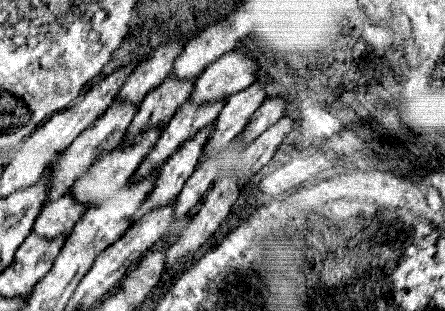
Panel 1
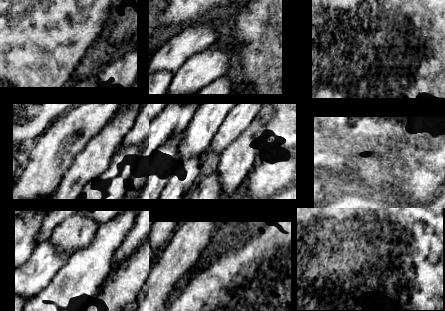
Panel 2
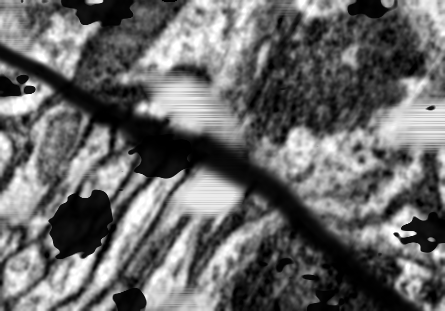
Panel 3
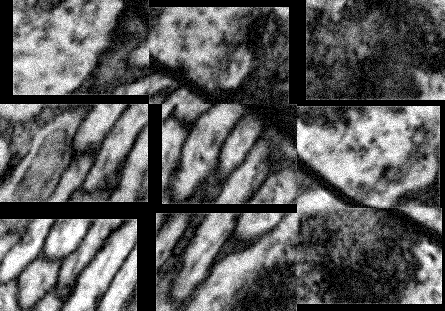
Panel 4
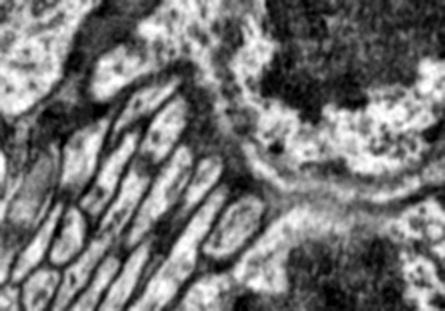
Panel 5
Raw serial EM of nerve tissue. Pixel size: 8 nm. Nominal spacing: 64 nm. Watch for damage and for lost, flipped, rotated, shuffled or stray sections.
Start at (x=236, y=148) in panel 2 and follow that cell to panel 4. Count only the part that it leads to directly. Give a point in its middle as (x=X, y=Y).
(x=237, y=193)

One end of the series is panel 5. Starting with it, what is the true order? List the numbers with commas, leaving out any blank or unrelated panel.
5, 4, 3, 2, 1

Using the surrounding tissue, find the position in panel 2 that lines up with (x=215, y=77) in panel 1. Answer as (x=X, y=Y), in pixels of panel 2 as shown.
(x=204, y=57)

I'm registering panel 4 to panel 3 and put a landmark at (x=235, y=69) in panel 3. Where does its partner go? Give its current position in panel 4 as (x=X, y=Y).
(x=225, y=66)

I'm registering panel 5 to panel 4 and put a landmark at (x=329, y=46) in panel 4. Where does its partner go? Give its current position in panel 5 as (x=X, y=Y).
(x=335, y=37)

